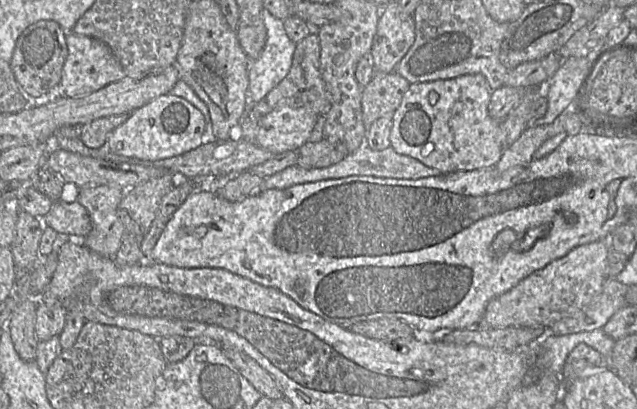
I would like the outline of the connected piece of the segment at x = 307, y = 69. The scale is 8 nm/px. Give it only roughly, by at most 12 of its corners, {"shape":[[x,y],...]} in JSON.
{"shape":[[315,29],[296,44],[289,73],[252,104],[264,116],[280,102],[325,115]]}

